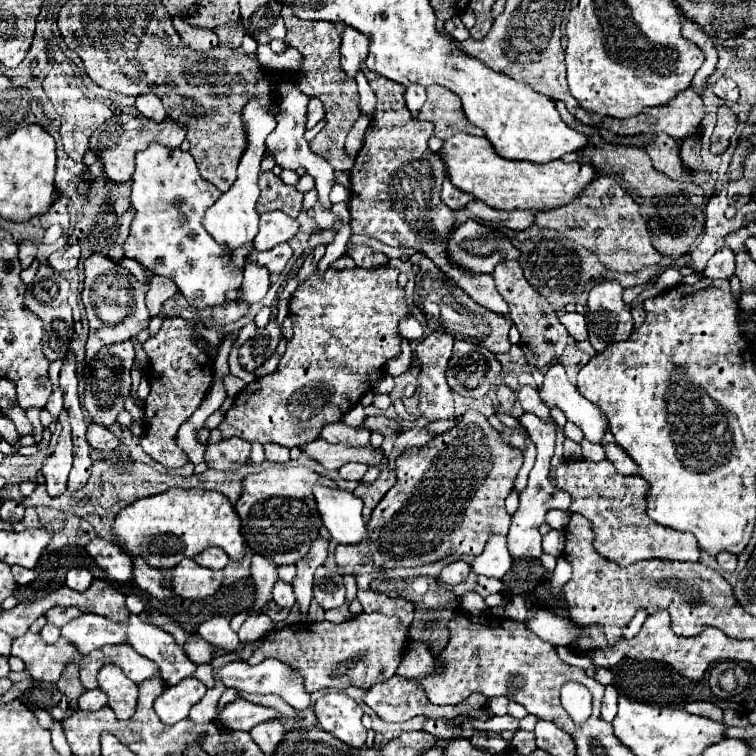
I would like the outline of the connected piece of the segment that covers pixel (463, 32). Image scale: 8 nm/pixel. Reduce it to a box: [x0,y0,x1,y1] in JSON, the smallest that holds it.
[445,17,469,41]

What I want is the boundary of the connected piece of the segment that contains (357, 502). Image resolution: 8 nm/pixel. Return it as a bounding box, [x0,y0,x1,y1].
[313,487,369,545]

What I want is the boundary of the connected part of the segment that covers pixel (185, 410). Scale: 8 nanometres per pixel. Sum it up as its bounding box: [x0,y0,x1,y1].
[141,317,213,467]

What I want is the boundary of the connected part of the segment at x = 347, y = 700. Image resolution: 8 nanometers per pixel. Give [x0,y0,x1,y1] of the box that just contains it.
[315,693,367,747]

